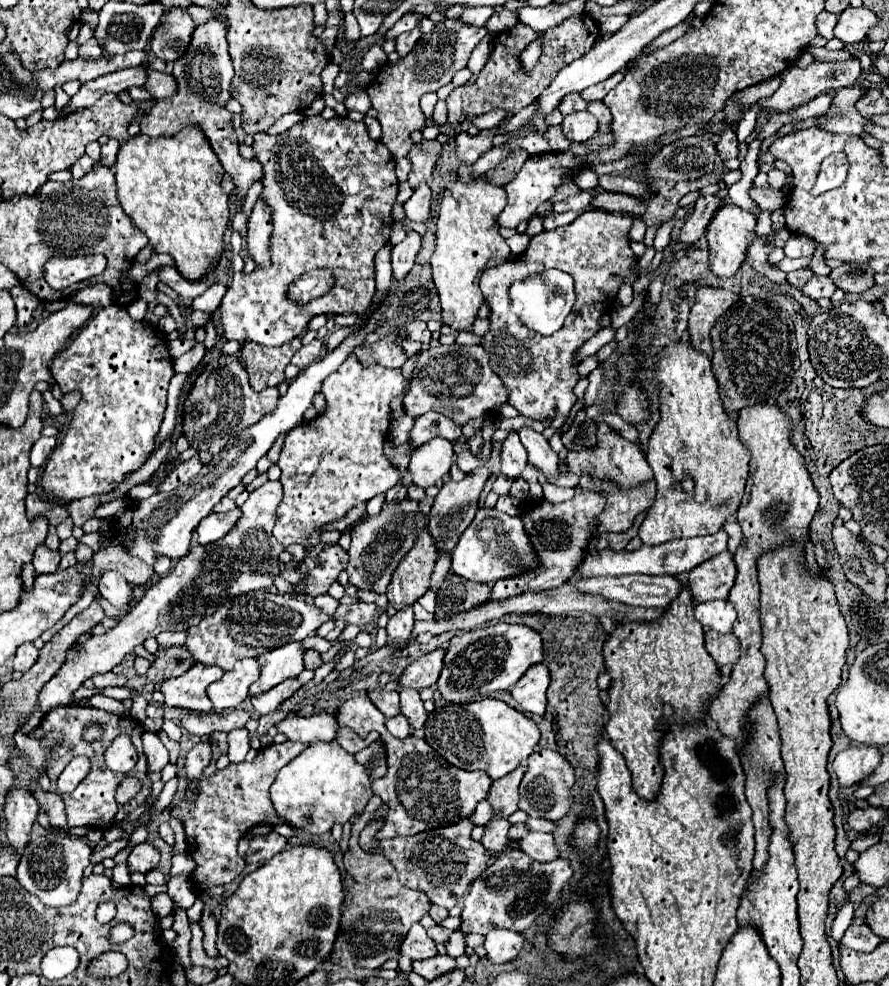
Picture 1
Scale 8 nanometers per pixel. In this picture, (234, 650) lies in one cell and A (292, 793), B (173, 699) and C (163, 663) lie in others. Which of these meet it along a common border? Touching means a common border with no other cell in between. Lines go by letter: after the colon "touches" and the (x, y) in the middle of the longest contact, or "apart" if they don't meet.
A: apart
B: touches (212, 664)
C: touches (189, 654)

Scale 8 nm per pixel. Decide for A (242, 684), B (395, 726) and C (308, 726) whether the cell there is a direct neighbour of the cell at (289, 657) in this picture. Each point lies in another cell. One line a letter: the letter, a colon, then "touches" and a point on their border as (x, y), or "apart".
A: touches (256, 677)
B: apart
C: apart

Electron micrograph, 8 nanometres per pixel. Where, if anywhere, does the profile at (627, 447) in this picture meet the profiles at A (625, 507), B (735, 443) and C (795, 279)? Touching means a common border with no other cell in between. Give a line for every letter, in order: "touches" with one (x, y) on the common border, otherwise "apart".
A: touches (615, 483)
B: touches (649, 465)
C: apart

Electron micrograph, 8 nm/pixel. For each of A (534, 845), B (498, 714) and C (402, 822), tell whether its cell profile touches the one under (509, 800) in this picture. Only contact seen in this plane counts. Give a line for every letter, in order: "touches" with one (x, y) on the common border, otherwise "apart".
A: apart
B: touches (509, 772)
C: touches (489, 789)

